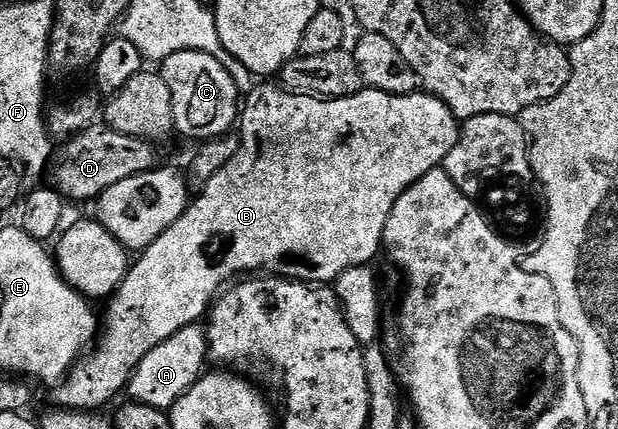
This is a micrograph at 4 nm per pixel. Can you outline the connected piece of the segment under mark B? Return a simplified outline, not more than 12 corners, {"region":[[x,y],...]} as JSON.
{"region":[[258,85],[56,384],[105,409],[226,285],[333,285],[461,123]]}

